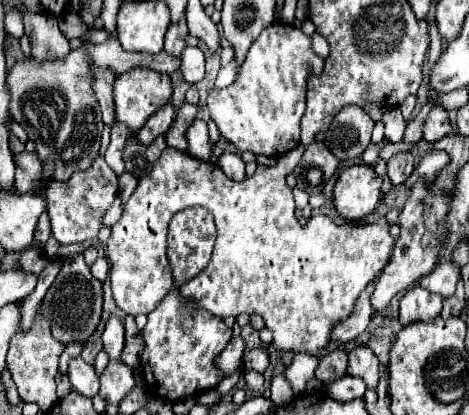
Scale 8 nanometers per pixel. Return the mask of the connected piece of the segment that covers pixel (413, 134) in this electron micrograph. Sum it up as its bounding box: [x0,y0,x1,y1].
[403,99,441,143]

